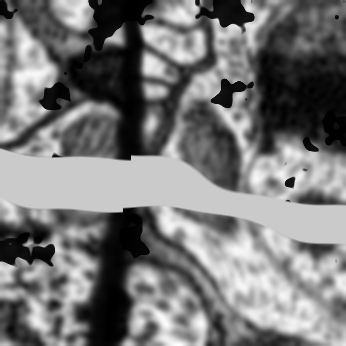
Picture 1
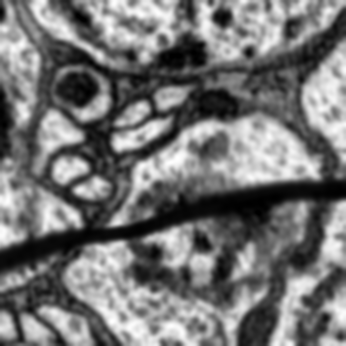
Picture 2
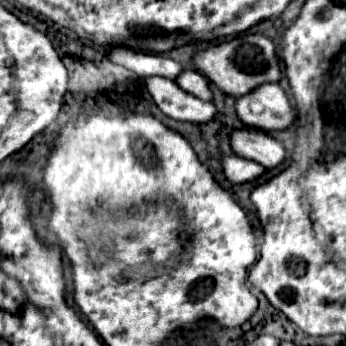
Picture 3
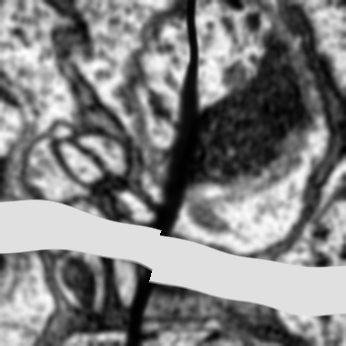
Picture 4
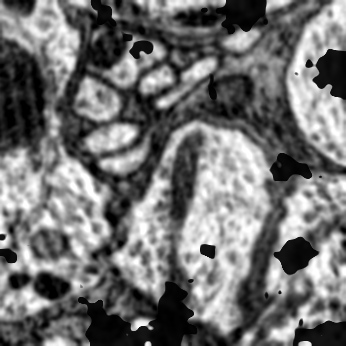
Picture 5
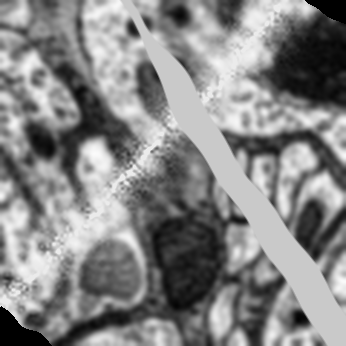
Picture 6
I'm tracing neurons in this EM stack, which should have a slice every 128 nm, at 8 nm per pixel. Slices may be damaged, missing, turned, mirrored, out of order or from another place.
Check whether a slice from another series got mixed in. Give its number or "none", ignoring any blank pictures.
none

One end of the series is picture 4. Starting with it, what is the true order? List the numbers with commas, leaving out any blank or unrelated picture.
4, 2, 3, 5, 6, 1

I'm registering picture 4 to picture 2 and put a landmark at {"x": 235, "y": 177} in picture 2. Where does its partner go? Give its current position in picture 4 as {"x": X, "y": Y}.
{"x": 212, "y": 185}

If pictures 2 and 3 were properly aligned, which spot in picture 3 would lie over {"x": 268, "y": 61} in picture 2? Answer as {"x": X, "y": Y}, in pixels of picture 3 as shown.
{"x": 83, "y": 43}

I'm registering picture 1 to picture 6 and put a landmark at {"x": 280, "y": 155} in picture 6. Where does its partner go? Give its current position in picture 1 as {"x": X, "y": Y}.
{"x": 198, "y": 72}

